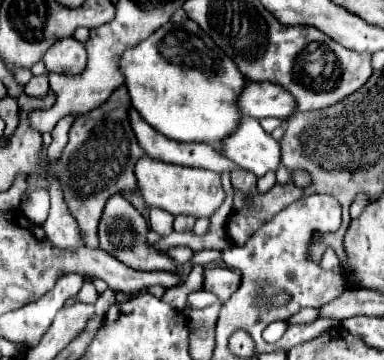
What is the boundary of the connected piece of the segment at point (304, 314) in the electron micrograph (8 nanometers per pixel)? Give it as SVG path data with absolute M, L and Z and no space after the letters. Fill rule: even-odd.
M303 308L297 314L293 314L287 322L289 324L303 324L303 322L311 322L317 318L317 310L315 308Z

